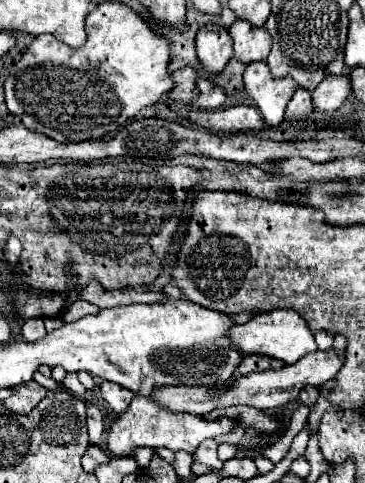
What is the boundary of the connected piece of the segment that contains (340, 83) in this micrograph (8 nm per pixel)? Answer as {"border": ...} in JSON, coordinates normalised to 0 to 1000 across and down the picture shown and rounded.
{"border":[[[890,157],[890,166],[858,186],[858,219],[885,240],[912,240],[945,203],[956,199],[956,157]]]}

